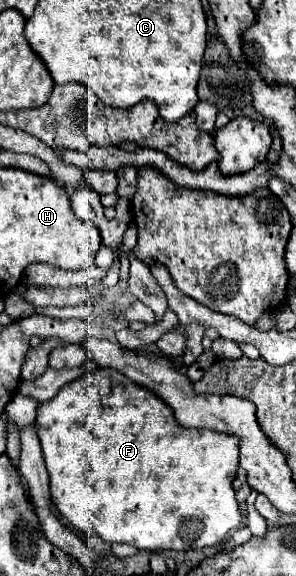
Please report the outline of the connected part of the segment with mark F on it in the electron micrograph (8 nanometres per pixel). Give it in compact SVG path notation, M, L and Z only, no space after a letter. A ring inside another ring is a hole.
M99 368L97 372L89 372L81 376L79 380L63 386L55 398L39 404L35 426L37 426L37 434L41 440L41 452L45 458L45 466L49 472L51 502L55 504L55 508L61 512L61 516L67 522L71 522L83 532L89 532L89 534L95 532L101 540L109 544L115 544L115 542L133 544L139 550L157 550L157 548L199 550L207 546L219 546L221 542L225 542L229 532L241 526L243 516L241 516L239 502L237 502L235 488L233 488L233 480L239 468L239 438L233 434L221 434L221 432L211 432L211 430L201 430L201 428L183 428L175 420L173 410L159 396L155 396L155 392L133 384L115 368Z

